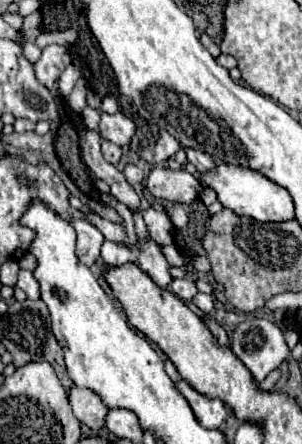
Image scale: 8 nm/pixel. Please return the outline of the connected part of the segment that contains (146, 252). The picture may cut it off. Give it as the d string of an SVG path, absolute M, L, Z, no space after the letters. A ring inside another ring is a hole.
M132 212L134 216L134 226L136 226L136 234L140 238L140 254L136 258L136 264L160 286L160 288L168 288L168 284L172 282L172 276L168 272L168 262L162 254L162 248L148 236L148 228L146 222L142 220L142 212Z

